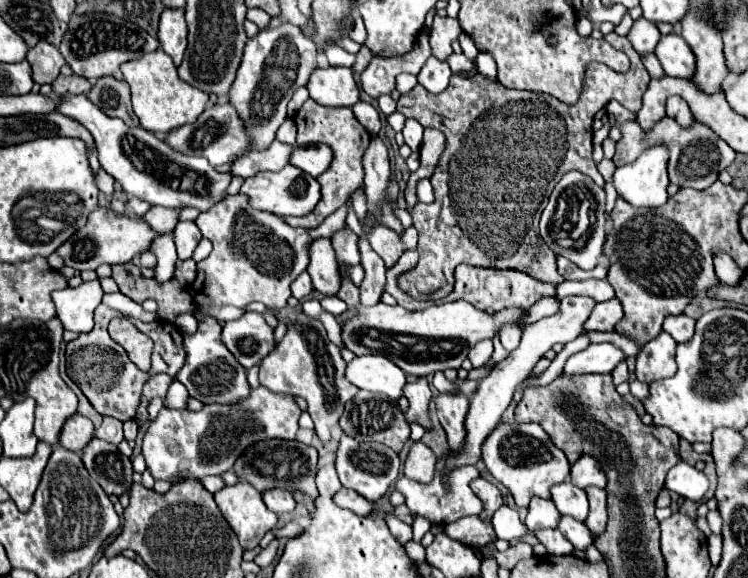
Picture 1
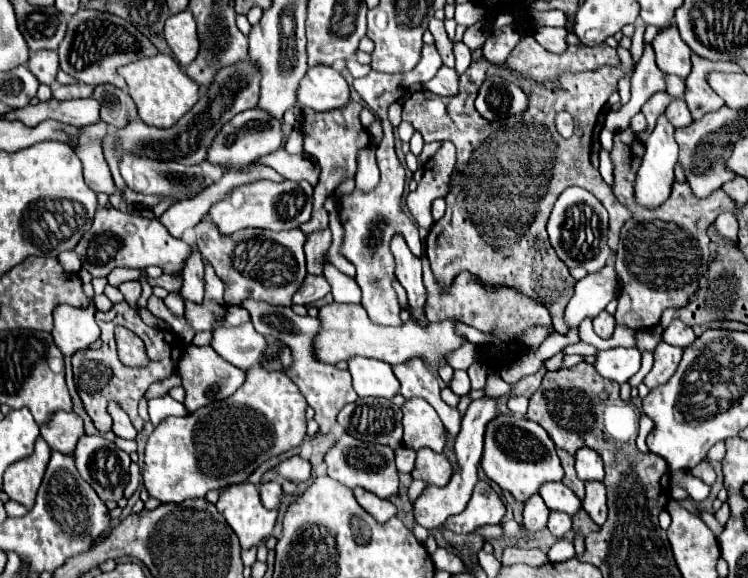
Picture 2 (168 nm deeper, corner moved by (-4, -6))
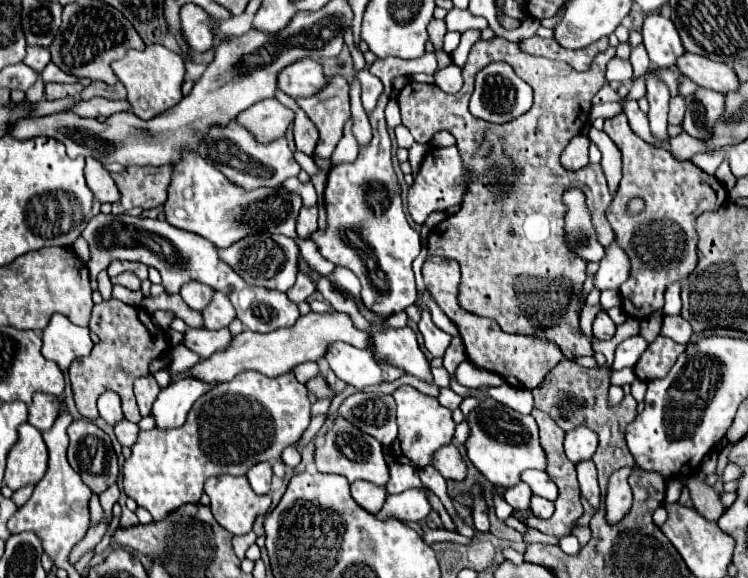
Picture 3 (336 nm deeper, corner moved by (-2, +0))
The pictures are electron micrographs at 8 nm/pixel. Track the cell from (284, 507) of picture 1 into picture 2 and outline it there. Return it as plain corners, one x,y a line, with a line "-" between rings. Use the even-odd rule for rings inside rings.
268,481
268,483
260,483
258,487
260,491
260,499
262,499
262,505
266,509
278,509
284,493
282,493
282,487
278,481

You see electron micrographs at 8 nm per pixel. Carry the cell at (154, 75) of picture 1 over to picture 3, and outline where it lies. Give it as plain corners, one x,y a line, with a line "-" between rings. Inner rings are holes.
150,45
144,51
128,51
122,59
112,63
112,71
128,89
128,101
132,111
142,119
152,119
166,109
178,105
182,101
182,83
186,79
184,57
168,51
164,45

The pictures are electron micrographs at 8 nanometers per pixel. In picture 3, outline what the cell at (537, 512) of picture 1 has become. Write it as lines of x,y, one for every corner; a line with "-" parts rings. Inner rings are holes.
518,483
514,487
508,487
504,491
504,499
520,513
528,513
530,511
530,499
532,499
532,489
526,483

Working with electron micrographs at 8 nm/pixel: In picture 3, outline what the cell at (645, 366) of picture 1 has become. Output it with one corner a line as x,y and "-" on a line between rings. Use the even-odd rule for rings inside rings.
656,337
654,343
648,345
648,349
642,353
640,361
636,363
634,371
638,379
650,381
650,379
662,379
668,375
672,365
676,363
676,357
684,351
684,345
678,345
670,341
668,337

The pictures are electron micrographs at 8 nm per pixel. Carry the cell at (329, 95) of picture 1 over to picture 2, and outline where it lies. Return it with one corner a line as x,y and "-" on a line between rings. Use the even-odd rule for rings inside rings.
310,67
308,75
300,81
296,91
300,107
310,107
314,111
330,111
344,107
350,101
348,85
344,77
332,67

